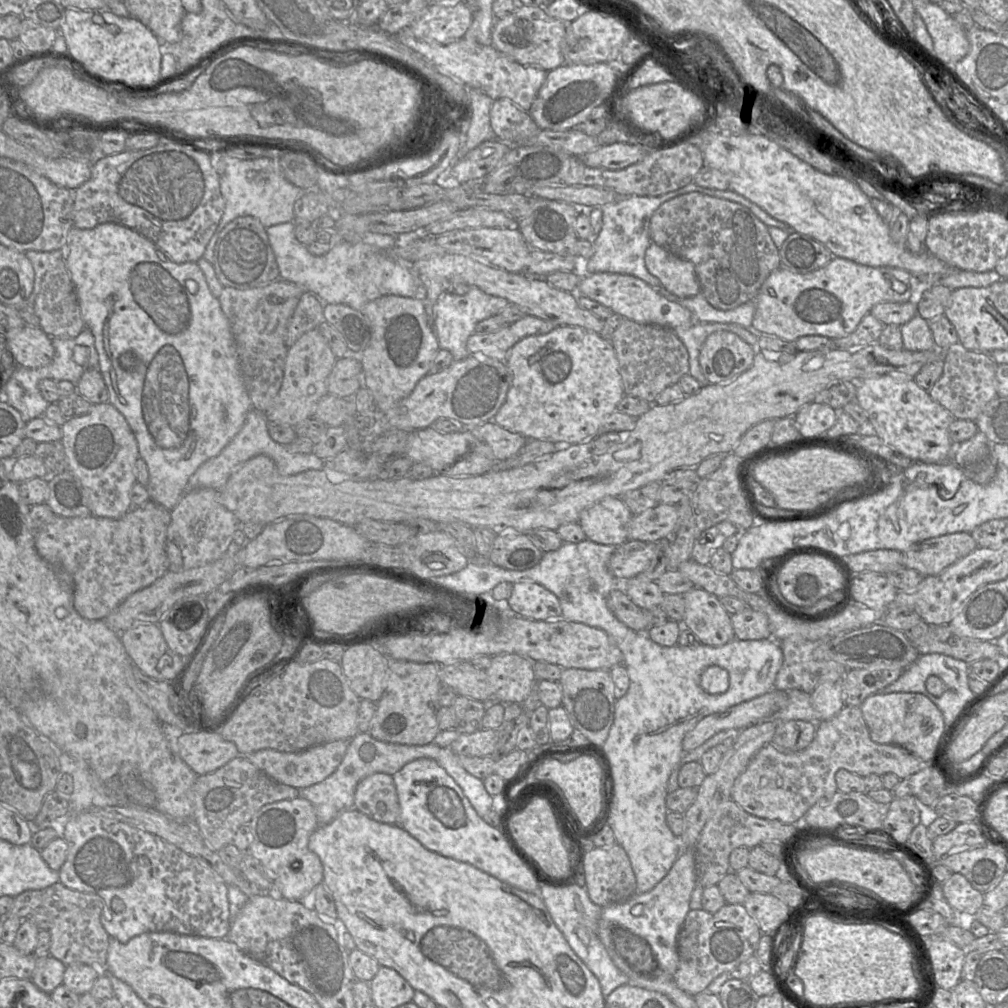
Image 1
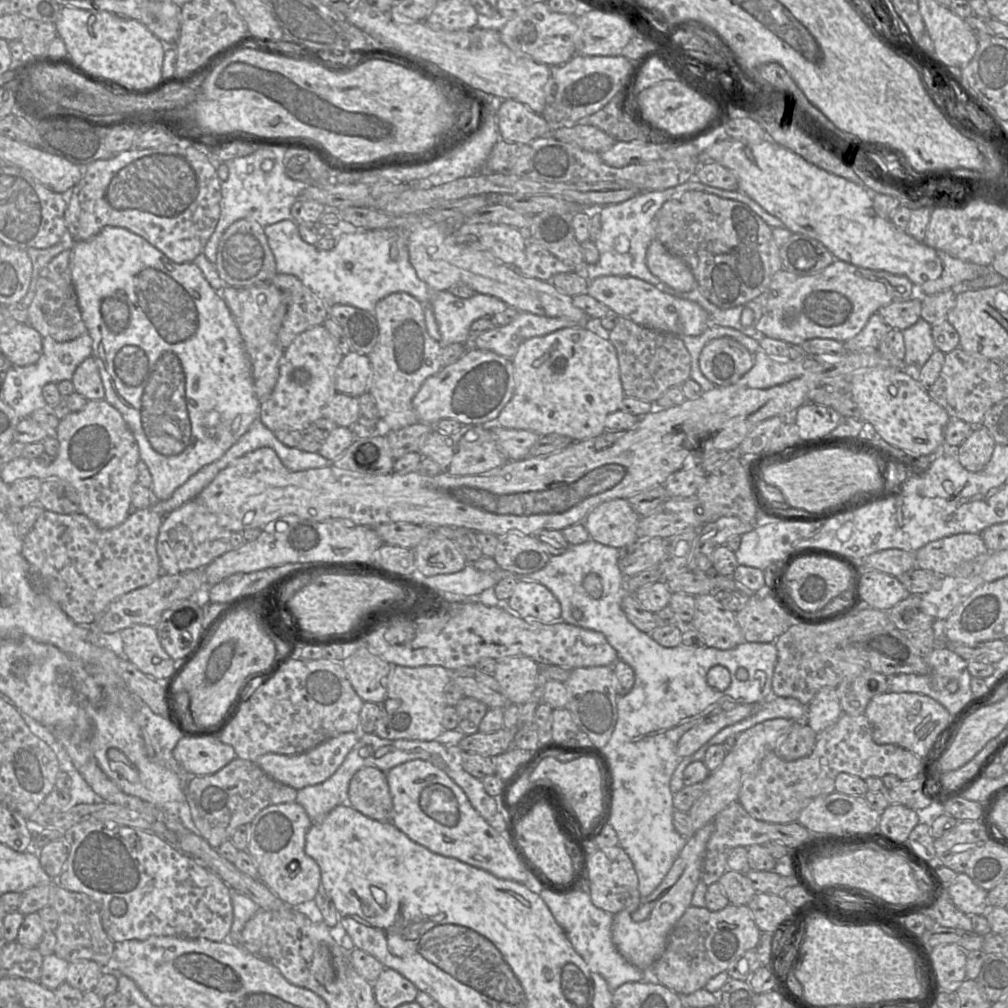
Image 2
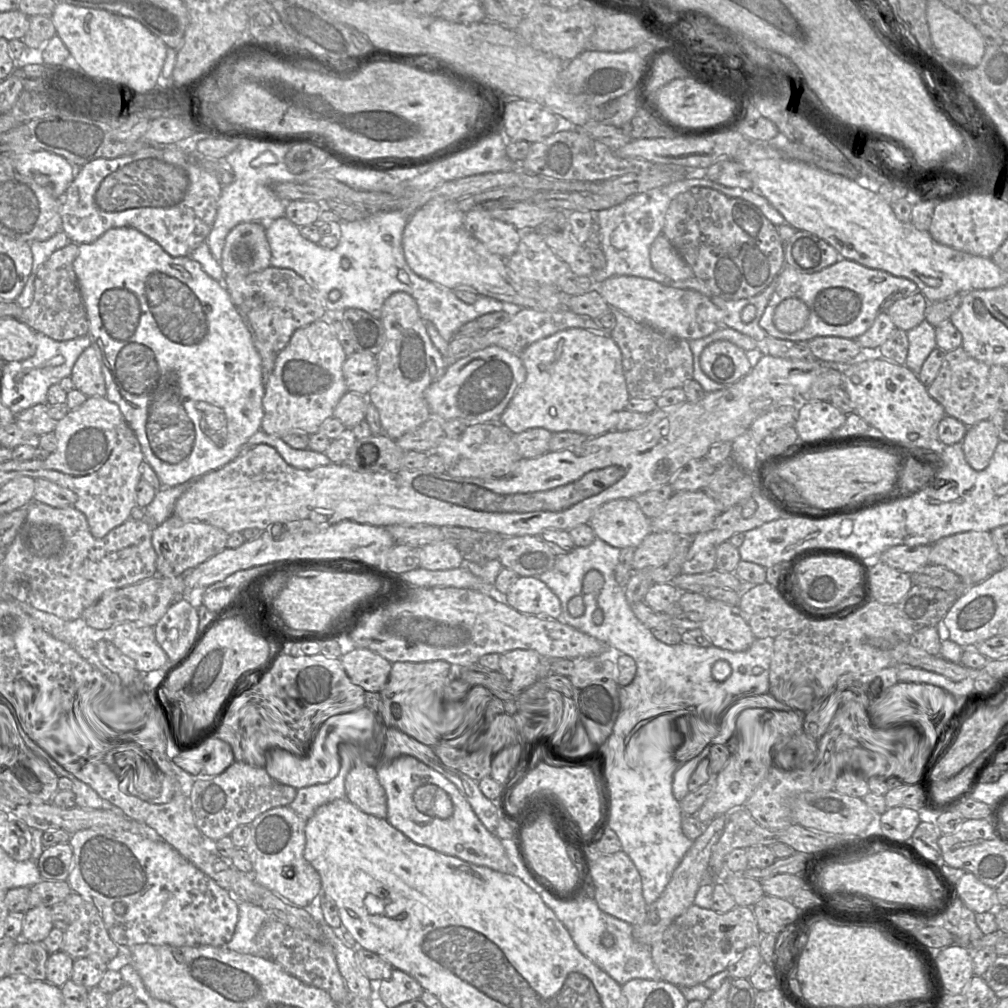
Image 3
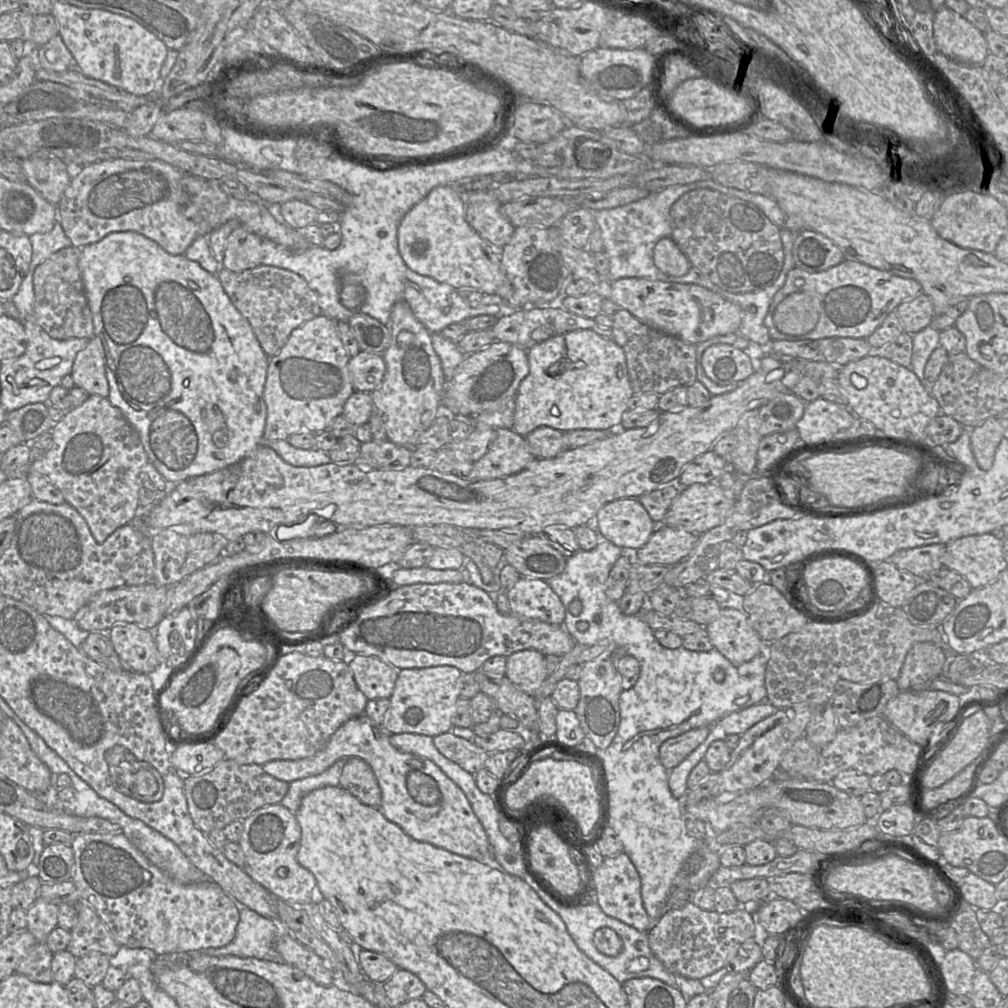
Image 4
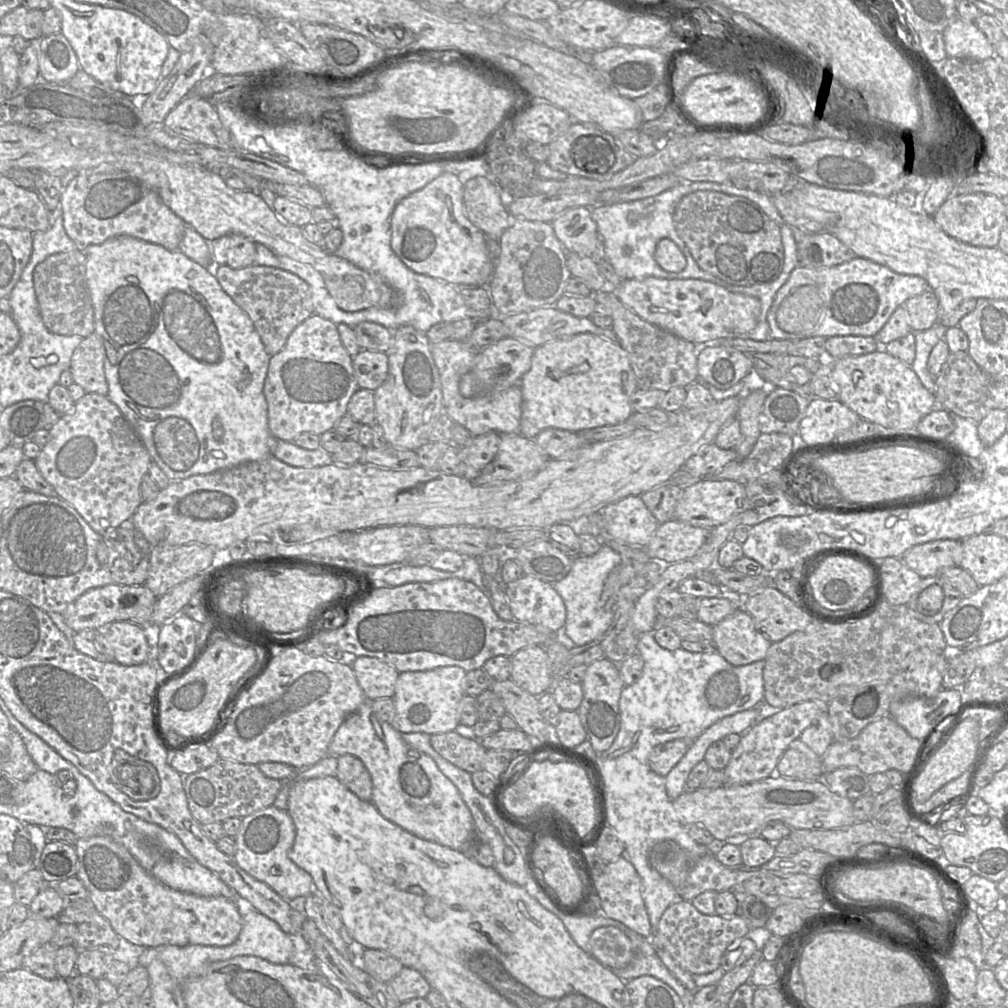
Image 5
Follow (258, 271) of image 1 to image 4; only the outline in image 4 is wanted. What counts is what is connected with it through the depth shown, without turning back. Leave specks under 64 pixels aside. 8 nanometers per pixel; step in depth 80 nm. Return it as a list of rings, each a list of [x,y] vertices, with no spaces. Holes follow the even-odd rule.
[[[246,227],[234,229],[227,241],[222,266],[233,272],[241,272],[262,264],[262,238]]]

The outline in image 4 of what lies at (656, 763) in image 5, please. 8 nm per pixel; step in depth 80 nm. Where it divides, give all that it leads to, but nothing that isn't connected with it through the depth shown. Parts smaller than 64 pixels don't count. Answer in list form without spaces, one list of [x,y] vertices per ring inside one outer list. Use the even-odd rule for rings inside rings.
[[[705,726],[692,729],[664,741],[659,749],[659,758],[662,765],[668,771],[672,771],[705,741],[711,727]]]

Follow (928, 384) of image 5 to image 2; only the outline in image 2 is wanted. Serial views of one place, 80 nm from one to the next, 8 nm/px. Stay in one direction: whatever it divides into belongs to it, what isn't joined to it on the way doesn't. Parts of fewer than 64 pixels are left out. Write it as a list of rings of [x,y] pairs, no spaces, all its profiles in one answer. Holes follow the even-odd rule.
[[[920,318],[914,325],[902,331],[905,344],[904,363],[906,369],[915,373],[923,367],[936,350],[932,325]]]

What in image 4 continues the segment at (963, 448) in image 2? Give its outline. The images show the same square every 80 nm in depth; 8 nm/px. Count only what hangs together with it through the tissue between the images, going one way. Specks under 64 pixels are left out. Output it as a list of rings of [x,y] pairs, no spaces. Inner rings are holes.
[[[990,417],[970,429],[972,452],[982,470],[988,471],[992,467],[995,452],[1003,437],[1003,427],[997,417]]]

